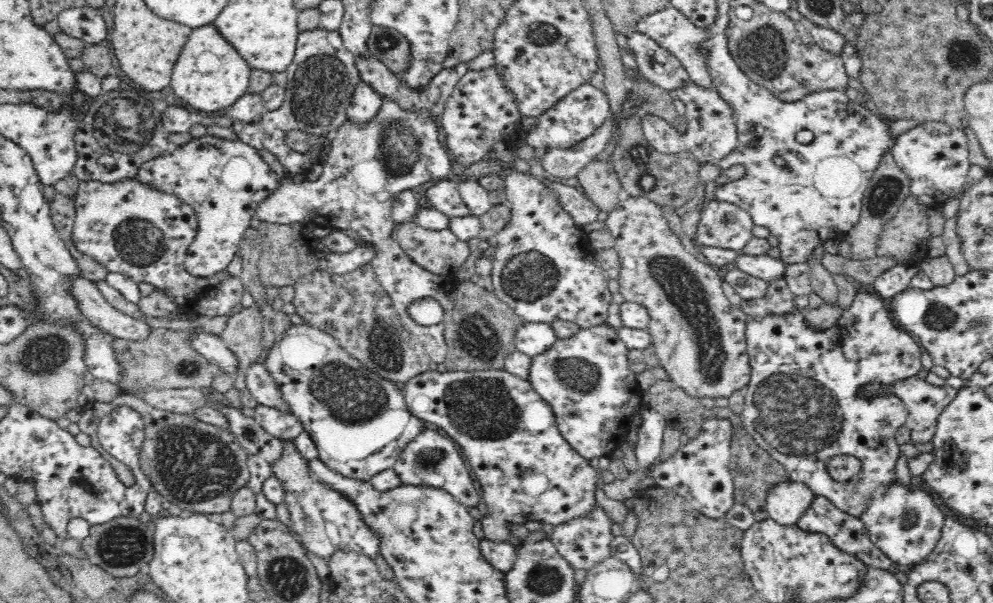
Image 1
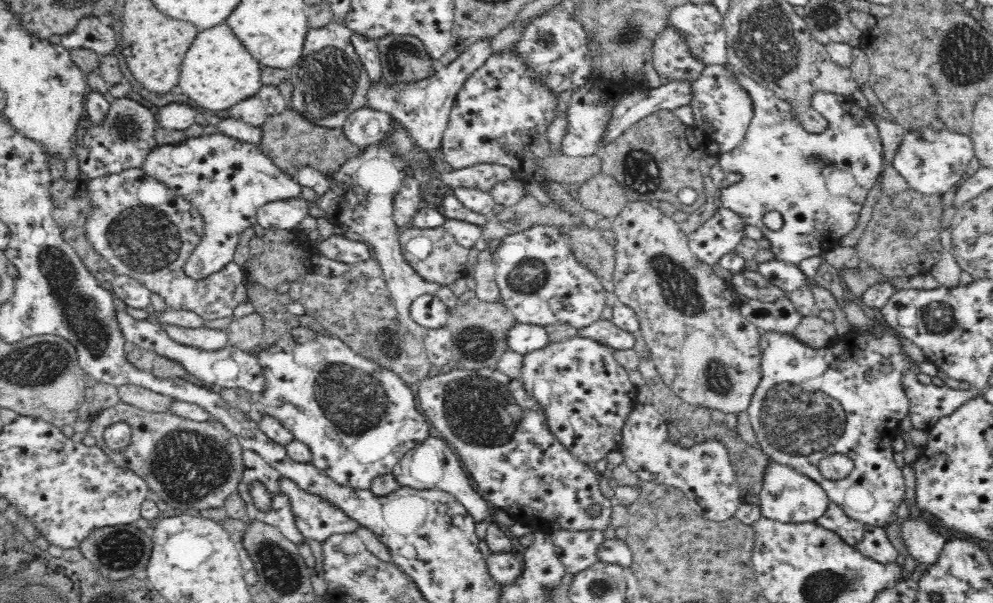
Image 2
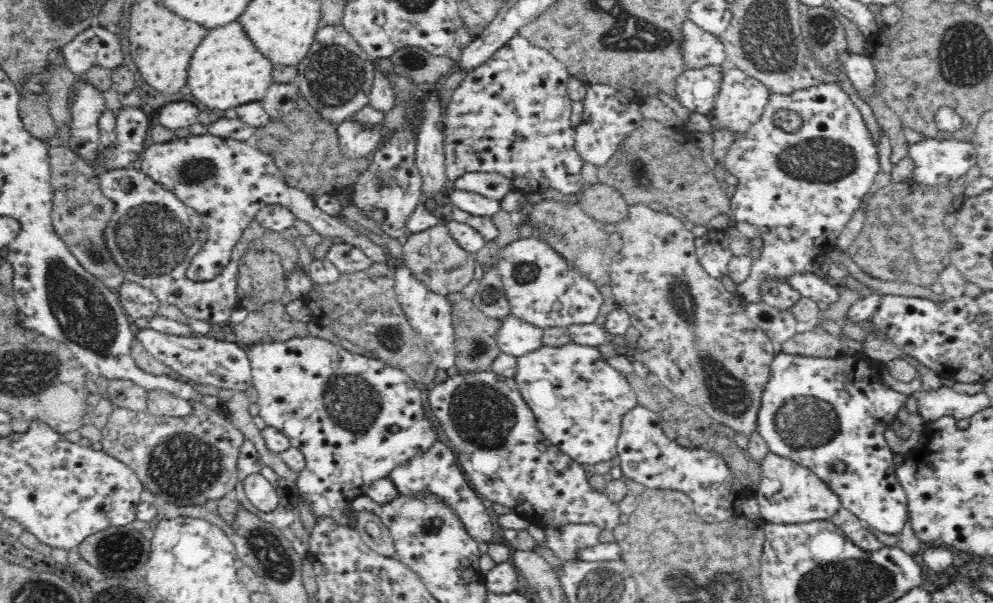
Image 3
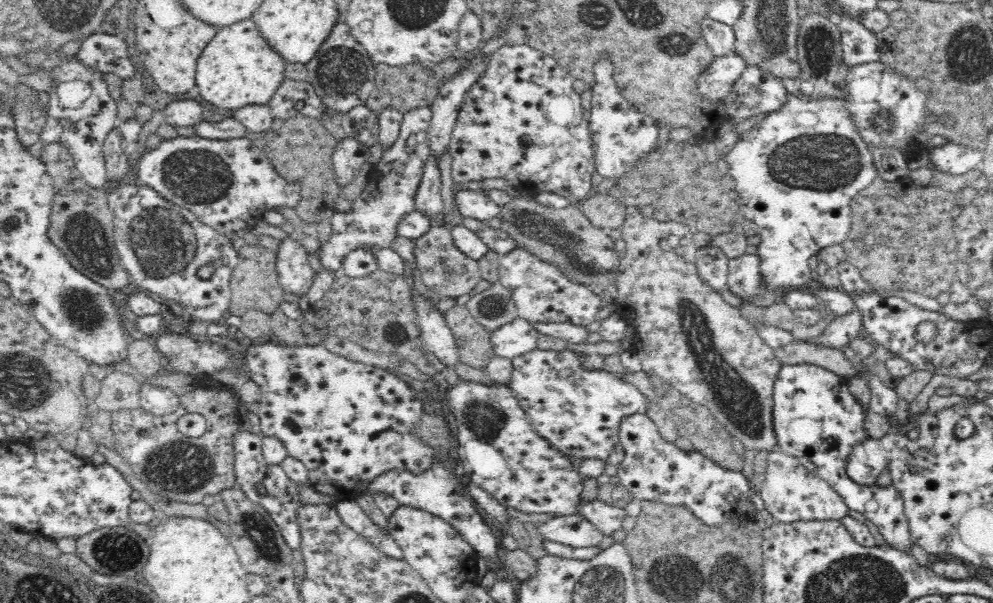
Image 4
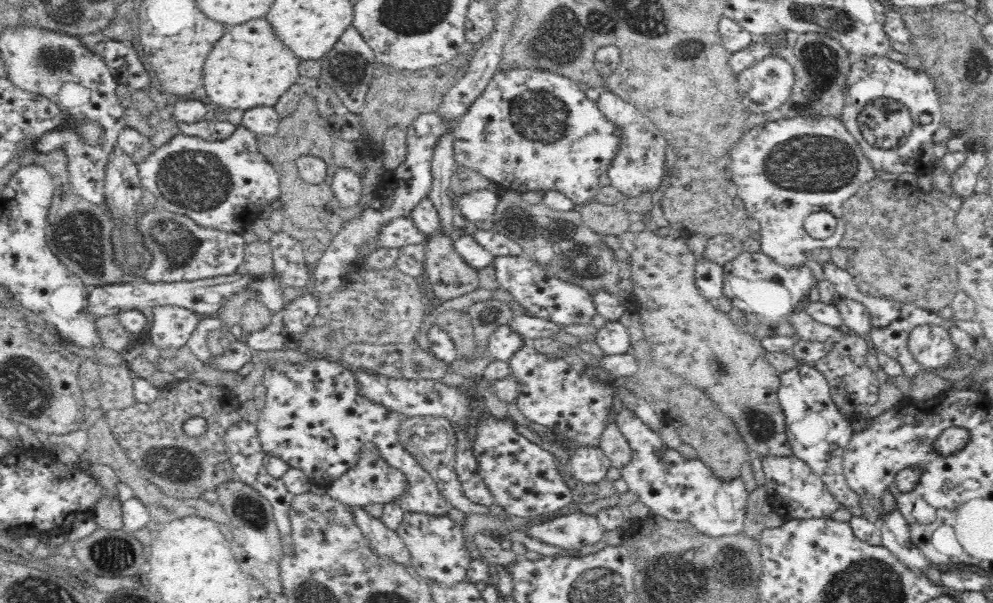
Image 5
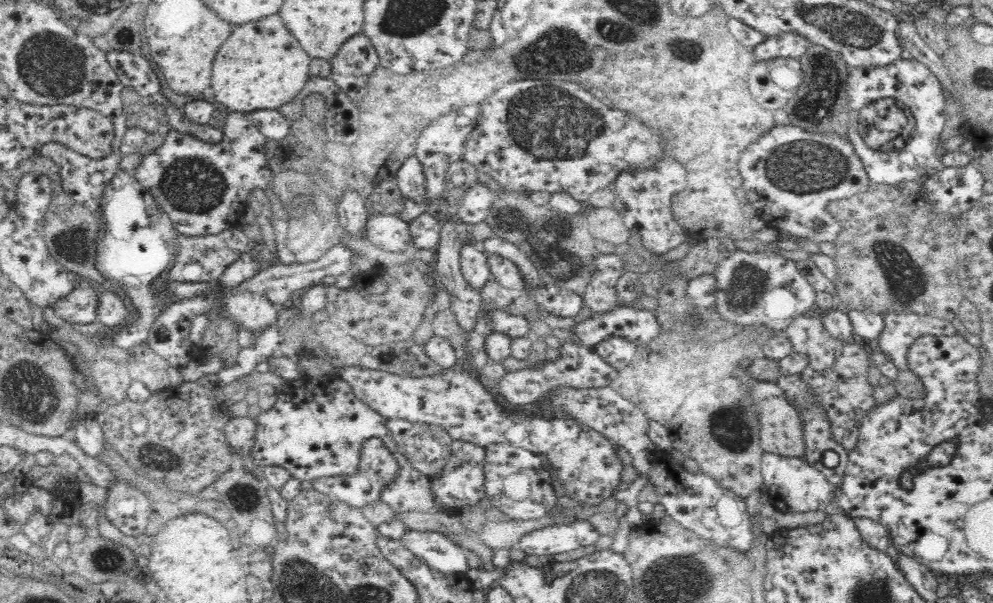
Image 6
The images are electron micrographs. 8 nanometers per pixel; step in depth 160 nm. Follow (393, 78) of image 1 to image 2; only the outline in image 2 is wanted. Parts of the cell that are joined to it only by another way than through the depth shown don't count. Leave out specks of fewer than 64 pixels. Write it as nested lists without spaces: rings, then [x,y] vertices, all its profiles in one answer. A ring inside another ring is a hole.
[[[494,38],[476,42],[460,52],[457,58],[448,65],[439,66],[431,77],[417,83],[388,85],[384,82],[379,85],[372,85],[367,94],[367,106],[372,110],[388,113],[394,119],[400,120],[416,145],[424,153],[432,154],[432,152],[436,152],[441,148],[443,134],[457,92],[466,82],[466,78],[476,72],[494,54],[492,42],[494,42]]]

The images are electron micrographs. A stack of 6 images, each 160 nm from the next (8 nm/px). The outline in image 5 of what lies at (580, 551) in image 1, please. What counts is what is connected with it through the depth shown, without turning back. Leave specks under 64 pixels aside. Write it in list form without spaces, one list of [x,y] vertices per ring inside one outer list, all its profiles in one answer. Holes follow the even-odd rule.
[[[576,513],[528,527],[524,532],[528,537],[550,546],[575,551],[603,540],[605,529],[594,516]]]

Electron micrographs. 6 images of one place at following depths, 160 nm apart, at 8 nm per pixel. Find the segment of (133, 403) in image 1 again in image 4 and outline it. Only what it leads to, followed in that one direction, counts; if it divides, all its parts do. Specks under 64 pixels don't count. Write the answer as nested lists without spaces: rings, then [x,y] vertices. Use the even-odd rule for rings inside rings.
[[[204,388],[193,389],[178,398],[179,408],[166,416],[156,416],[141,408],[128,413],[114,411],[111,429],[118,454],[153,493],[176,502],[196,504],[207,494],[218,494],[235,483],[232,436],[243,423],[242,403],[229,390]],[[191,413],[204,416],[208,422],[207,431],[198,438],[190,438],[177,429],[177,421]]]

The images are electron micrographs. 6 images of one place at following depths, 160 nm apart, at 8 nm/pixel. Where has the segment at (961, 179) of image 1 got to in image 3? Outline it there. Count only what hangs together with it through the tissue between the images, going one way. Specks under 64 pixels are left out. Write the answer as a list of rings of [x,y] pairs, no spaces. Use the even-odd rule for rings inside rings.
[[[926,137],[926,140],[909,146],[909,156],[915,164],[913,180],[928,187],[946,186],[977,164],[975,146],[969,141],[962,141],[960,137]]]

